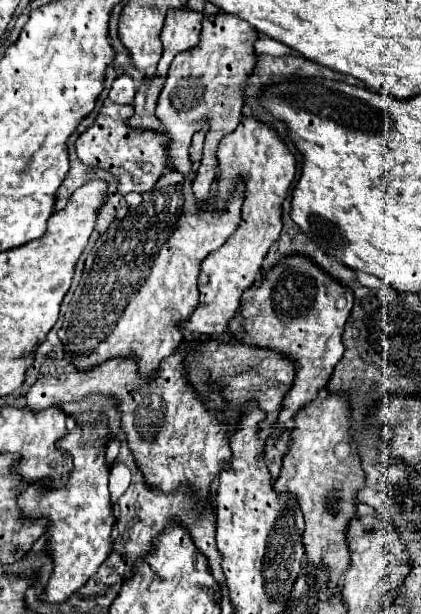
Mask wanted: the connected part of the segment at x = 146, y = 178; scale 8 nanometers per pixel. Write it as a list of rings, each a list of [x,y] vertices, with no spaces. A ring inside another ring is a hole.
[[[105,100],[95,118],[95,124],[89,126],[83,134],[79,134],[75,142],[75,150],[83,164],[111,170],[119,182],[121,194],[127,192],[143,194],[155,186],[163,168],[167,166],[167,154],[165,154],[167,138],[151,130],[141,130],[141,144],[139,144],[139,132],[125,124],[131,114],[133,114],[131,104],[115,104],[111,100]]]

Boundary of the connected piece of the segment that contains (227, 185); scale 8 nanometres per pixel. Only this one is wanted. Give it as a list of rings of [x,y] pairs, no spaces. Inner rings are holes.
[[[243,118],[235,132],[227,134],[223,142],[219,142],[217,160],[219,174],[213,182],[215,210],[223,210],[235,186],[243,184],[243,216],[229,240],[201,262],[199,306],[187,320],[179,322],[183,334],[199,334],[209,338],[223,336],[227,324],[241,310],[243,292],[261,278],[263,260],[271,244],[277,242],[281,236],[281,204],[295,176],[295,156],[289,152],[289,148],[271,126],[265,126],[255,118]]]

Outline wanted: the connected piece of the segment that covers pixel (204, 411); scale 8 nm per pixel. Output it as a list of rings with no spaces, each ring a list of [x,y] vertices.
[[[183,348],[165,358],[149,380],[141,380],[133,358],[113,358],[117,362],[103,362],[101,366],[79,372],[69,360],[47,360],[31,390],[39,390],[39,404],[25,398],[25,406],[33,412],[41,412],[49,406],[61,406],[65,402],[79,402],[81,390],[93,394],[111,394],[119,402],[121,430],[127,434],[127,444],[133,452],[135,464],[143,474],[145,484],[157,492],[177,492],[185,486],[189,496],[197,500],[193,504],[195,516],[201,518],[205,502],[213,494],[213,482],[223,470],[229,470],[229,428],[219,422],[217,412],[223,408],[223,398],[211,394],[207,402],[195,396],[193,388],[183,376]]]

